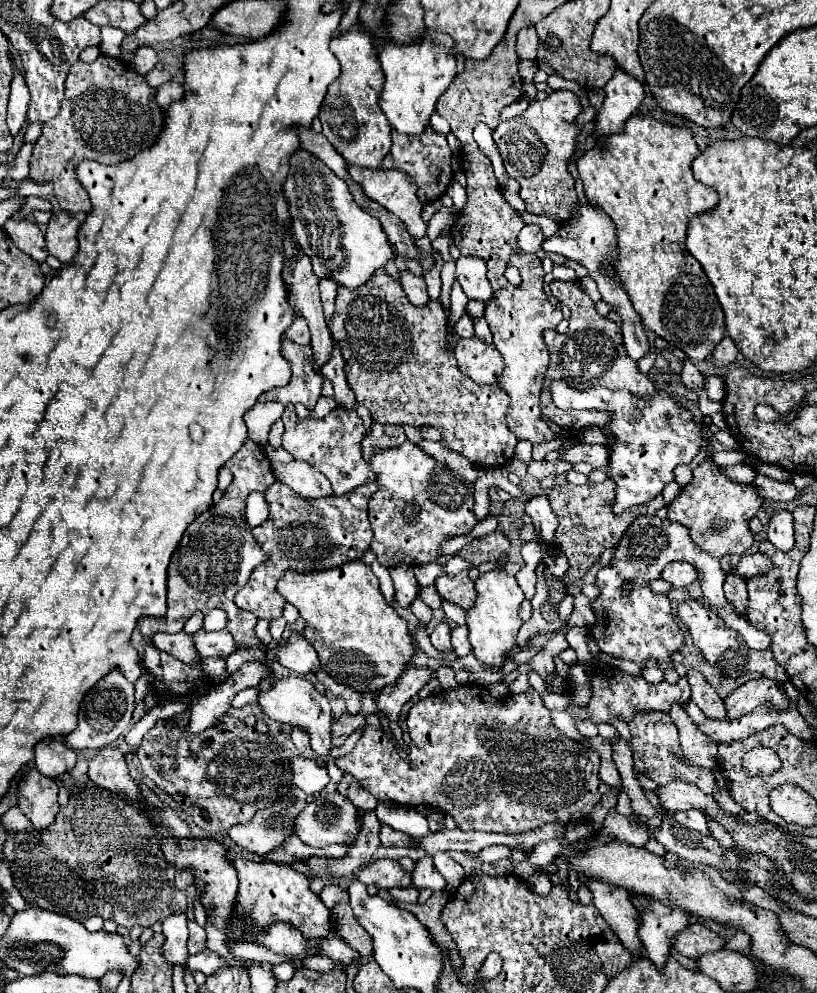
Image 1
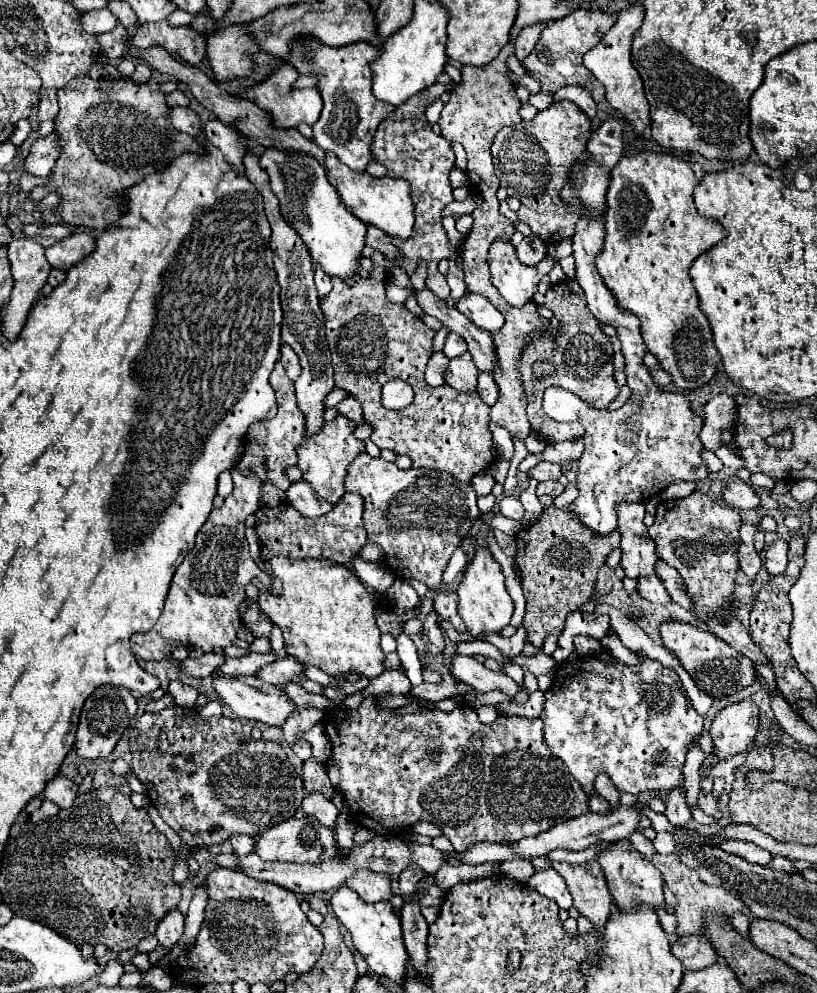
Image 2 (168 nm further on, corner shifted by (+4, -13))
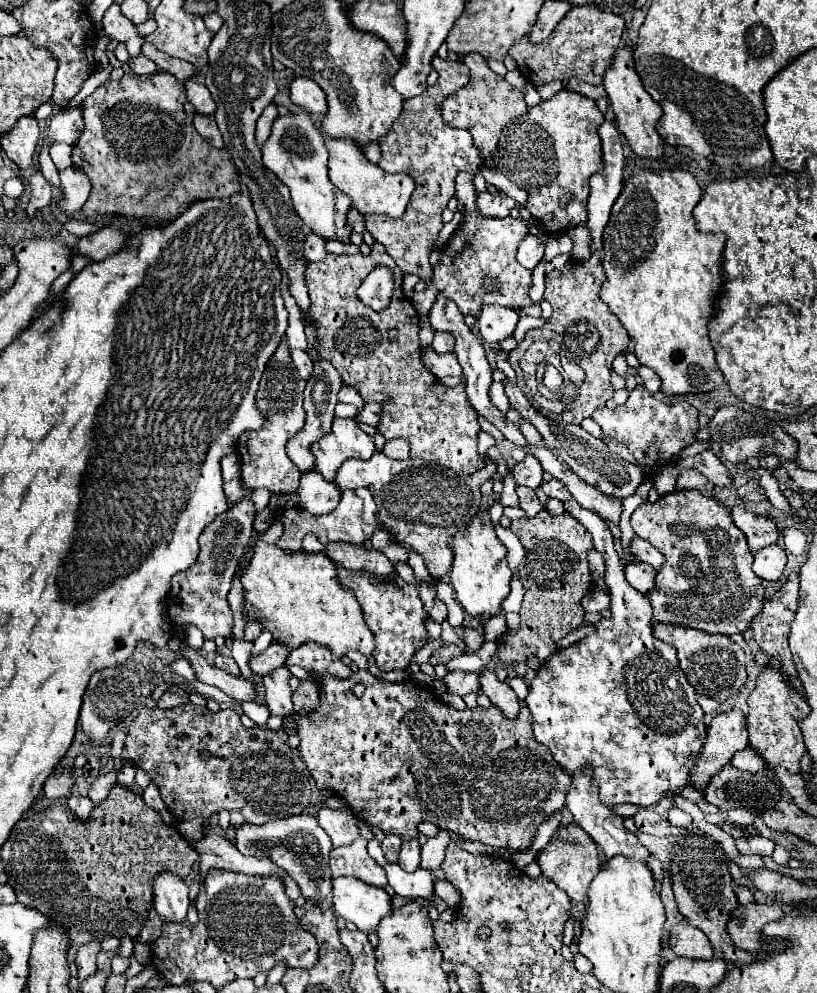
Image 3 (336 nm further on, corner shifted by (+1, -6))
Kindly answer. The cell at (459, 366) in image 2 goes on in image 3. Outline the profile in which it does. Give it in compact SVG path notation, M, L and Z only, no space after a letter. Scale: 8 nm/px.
M429 348L423 350L423 364L429 368L429 372L435 378L445 378L445 376L461 376L463 370L457 362L457 356L453 352L449 354L437 354Z

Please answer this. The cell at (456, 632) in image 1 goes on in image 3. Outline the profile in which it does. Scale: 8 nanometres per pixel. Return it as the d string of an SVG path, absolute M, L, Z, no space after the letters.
M483 670L481 692L493 702L493 706L497 706L501 710L501 714L505 714L505 718L509 718L509 720L517 718L517 714L519 714L517 694L511 690L509 684L499 682L493 670Z

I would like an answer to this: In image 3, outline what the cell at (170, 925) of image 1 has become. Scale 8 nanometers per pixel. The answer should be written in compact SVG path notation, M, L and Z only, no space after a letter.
M161 872L153 880L153 908L161 918L181 922L189 910L189 886L171 872Z

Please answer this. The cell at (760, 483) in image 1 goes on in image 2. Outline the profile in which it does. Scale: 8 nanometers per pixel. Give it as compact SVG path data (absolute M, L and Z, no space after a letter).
M742 481L728 483L722 497L726 503L730 503L736 509L758 509L760 507L760 497L756 495L754 487L746 485Z

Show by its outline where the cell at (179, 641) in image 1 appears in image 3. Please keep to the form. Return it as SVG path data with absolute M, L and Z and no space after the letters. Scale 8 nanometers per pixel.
M217 654L217 656L215 656L215 666L217 666L217 668L221 668L221 670L225 670L225 672L229 672L229 674L239 676L239 666L237 666L237 664L235 664L235 660L233 660L233 658L229 658L229 656Z

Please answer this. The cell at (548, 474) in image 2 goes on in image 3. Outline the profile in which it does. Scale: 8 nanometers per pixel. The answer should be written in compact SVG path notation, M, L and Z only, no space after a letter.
M525 456L523 462L517 462L517 464L513 466L513 478L515 478L517 484L535 490L535 488L541 486L543 468L541 468L541 464L537 462L537 458Z

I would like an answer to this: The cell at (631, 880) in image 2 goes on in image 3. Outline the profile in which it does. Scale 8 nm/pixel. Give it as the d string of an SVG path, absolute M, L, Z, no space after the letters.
M585 770L585 774L573 776L573 786L569 788L567 794L567 810L573 814L573 820L595 840L595 844L603 850L605 858L611 858L613 854L623 854L627 858L633 860L641 860L647 862L649 850L637 840L637 836L629 830L625 830L623 826L623 818L619 818L617 814L611 812L609 806L601 804L601 800L597 798L597 786L593 786L593 778L589 778L589 770Z

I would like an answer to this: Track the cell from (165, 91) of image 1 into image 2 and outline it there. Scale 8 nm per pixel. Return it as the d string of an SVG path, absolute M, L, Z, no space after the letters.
M172 107L170 109L170 123L178 131L190 133L192 137L198 137L202 133L200 119L198 119L198 115L190 107Z

